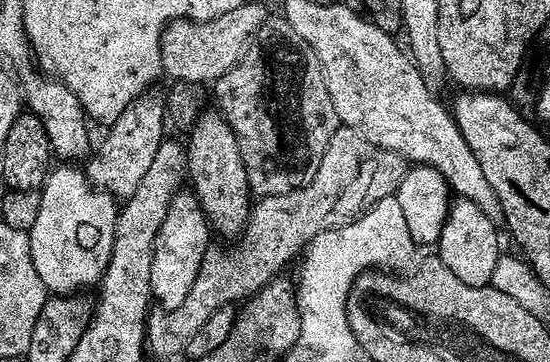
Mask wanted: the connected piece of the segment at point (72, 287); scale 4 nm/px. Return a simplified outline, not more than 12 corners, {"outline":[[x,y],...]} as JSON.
{"outline":[[72,164],[45,179],[29,229],[53,295],[96,286],[119,205]]}

